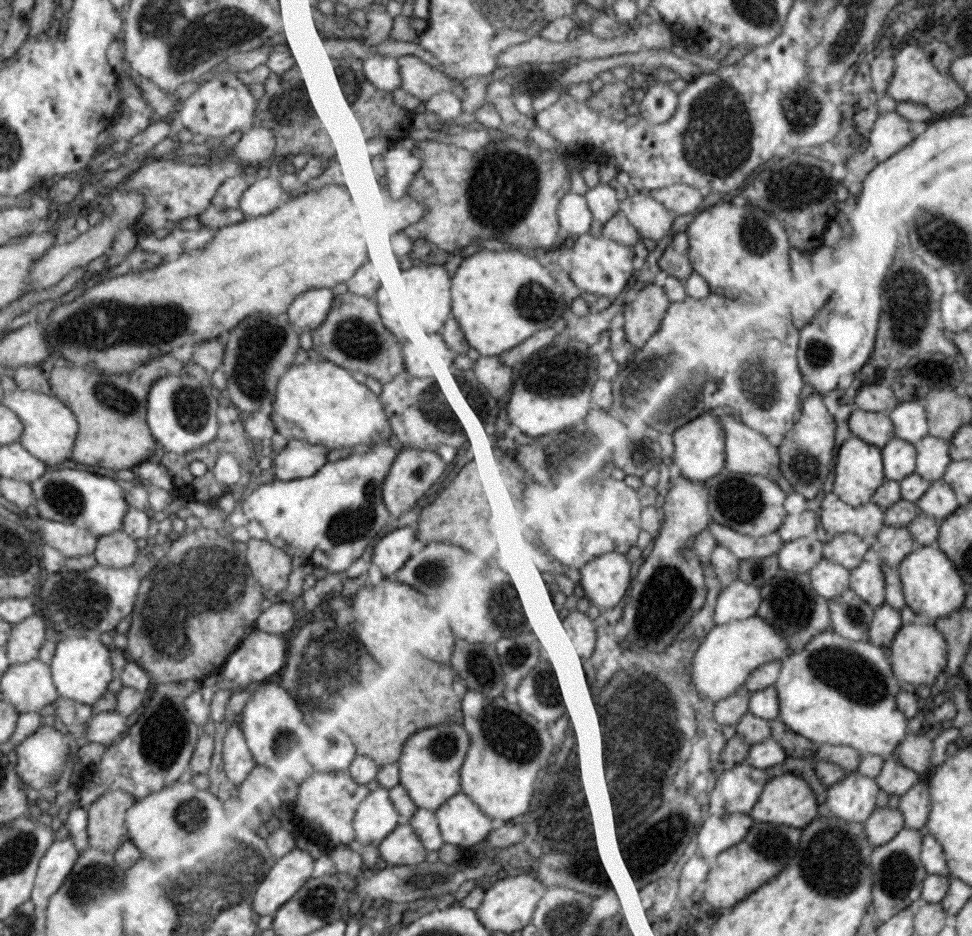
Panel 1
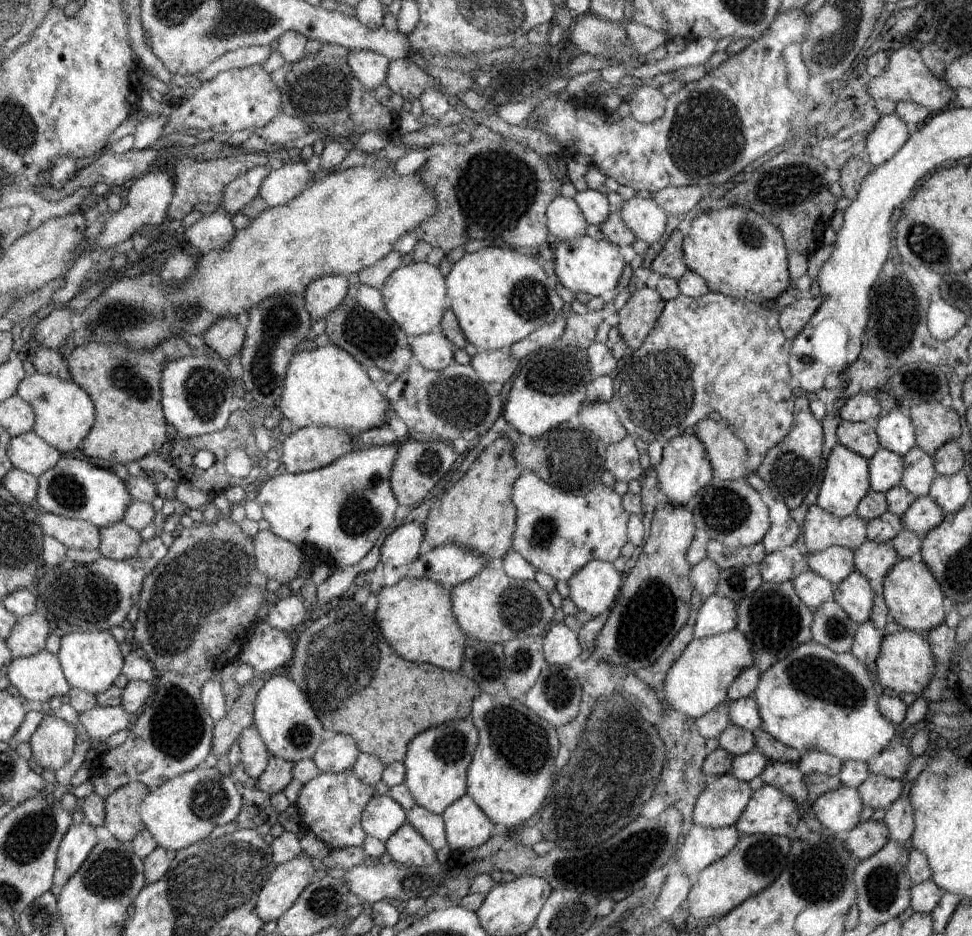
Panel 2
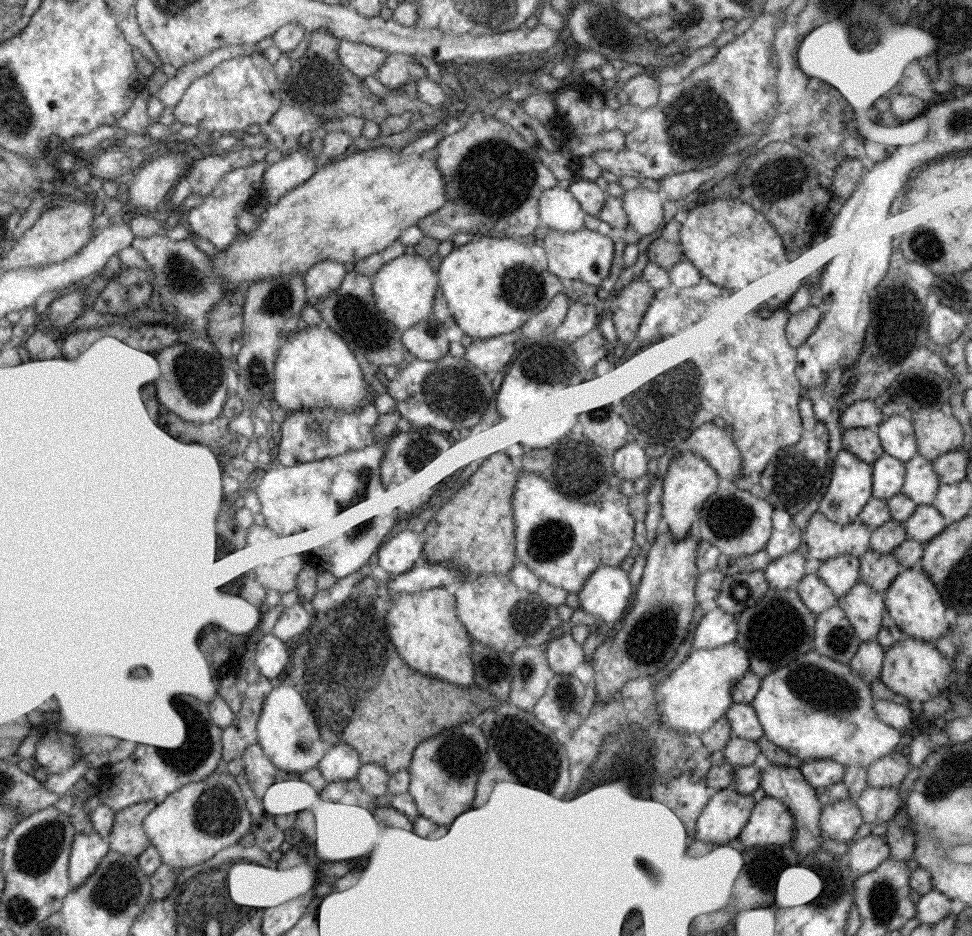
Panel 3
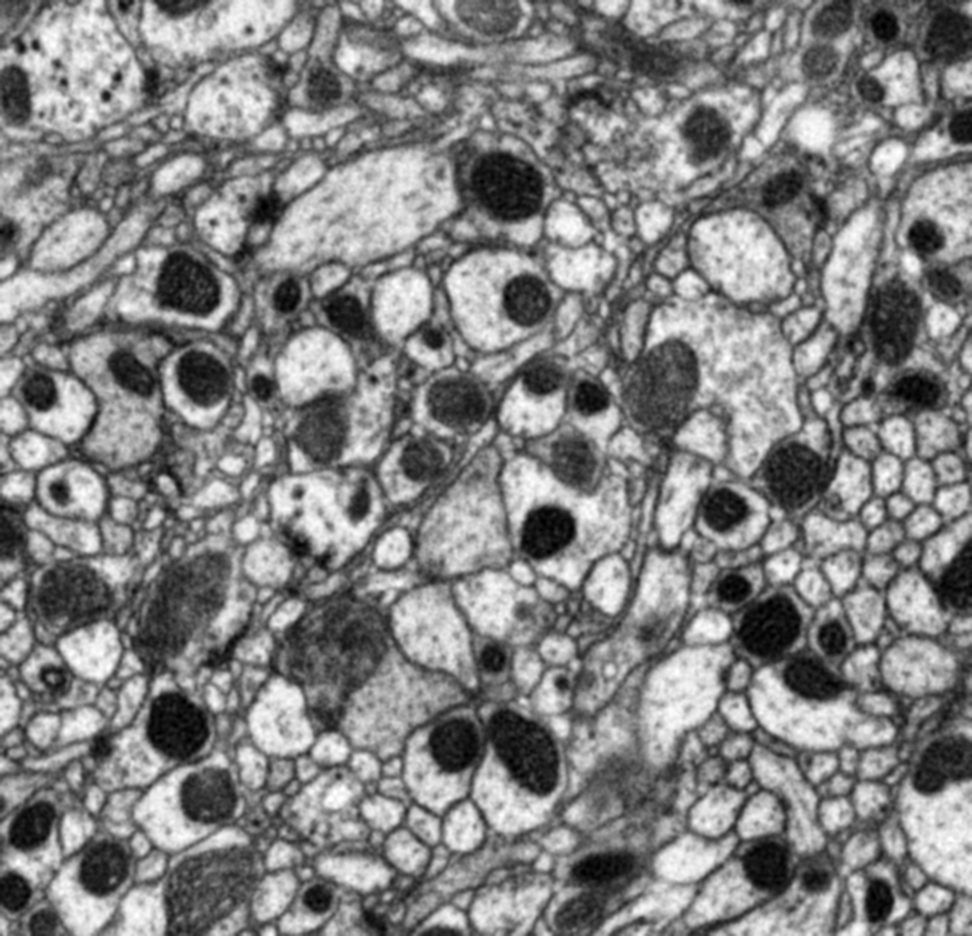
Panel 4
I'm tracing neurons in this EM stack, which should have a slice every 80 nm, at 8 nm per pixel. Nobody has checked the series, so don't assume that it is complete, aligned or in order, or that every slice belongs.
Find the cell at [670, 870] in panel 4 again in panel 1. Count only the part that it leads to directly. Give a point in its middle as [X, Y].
[718, 833]

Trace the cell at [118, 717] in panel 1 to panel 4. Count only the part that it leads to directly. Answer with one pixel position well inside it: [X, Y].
[84, 723]

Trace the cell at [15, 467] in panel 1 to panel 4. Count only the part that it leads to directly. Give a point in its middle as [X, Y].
[33, 451]

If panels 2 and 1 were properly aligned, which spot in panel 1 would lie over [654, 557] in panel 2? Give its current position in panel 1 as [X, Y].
[671, 548]

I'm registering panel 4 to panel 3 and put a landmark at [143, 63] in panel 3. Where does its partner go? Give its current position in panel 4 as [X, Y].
[146, 69]

